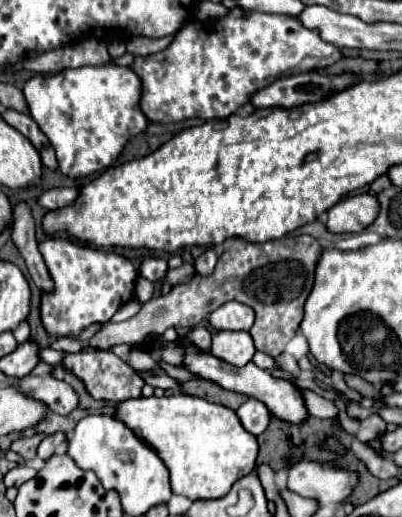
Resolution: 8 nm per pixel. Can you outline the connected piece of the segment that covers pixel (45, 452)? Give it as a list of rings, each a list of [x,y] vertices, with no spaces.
[[[63,433],[47,435],[47,437],[39,443],[39,447],[37,447],[37,457],[41,457],[41,459],[49,459],[49,457],[55,453],[55,449],[57,449],[63,441],[65,441],[65,435],[63,435]]]

